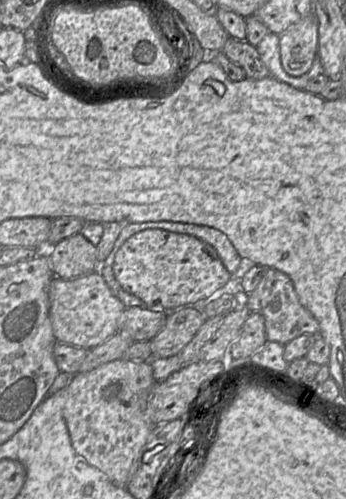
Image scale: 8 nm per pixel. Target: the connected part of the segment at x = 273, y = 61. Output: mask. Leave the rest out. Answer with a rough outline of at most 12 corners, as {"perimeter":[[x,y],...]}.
{"perimeter":[[268,32],[256,50],[269,76],[304,90],[308,80],[324,73],[316,55],[300,77],[282,67],[277,34]]}

